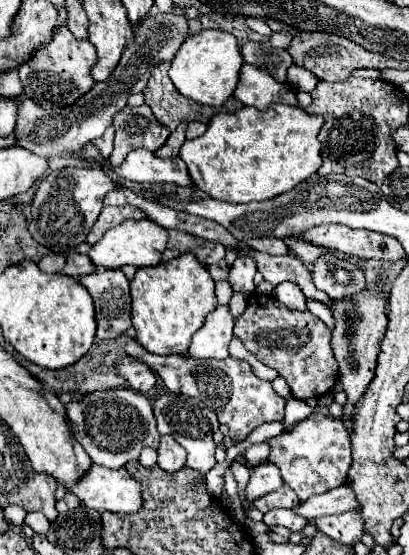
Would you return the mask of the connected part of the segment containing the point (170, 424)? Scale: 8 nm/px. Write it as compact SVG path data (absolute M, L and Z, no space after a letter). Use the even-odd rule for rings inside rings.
M164 393L160 397L156 397L154 401L154 417L158 419L158 431L164 433L172 433L172 437L188 451L188 467L196 469L200 473L208 473L214 465L214 451L216 451L216 443L212 439L212 433L218 431L220 423L216 413L206 407L200 399L194 397L184 397L184 395L174 395L174 393Z

